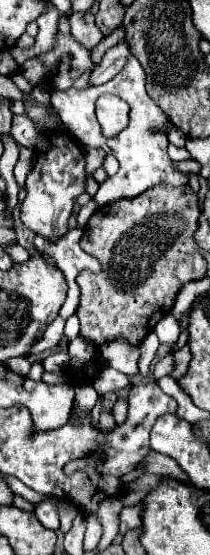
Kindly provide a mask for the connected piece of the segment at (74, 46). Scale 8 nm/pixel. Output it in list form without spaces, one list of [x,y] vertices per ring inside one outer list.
[[[59,17],[59,27],[55,35],[55,45],[51,51],[37,57],[41,65],[49,71],[47,83],[55,89],[69,89],[85,71],[93,71],[97,63],[91,59],[91,49],[83,47],[71,33],[69,17]]]

